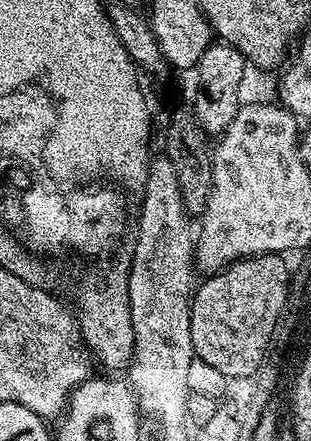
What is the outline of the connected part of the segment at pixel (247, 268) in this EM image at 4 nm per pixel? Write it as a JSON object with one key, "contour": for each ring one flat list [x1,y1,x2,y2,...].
{"contour":[[280,254,249,256,199,281,190,312,195,359,214,366,218,374,229,378,257,375,260,353,284,297,284,275,290,269,284,260,287,259]]}

